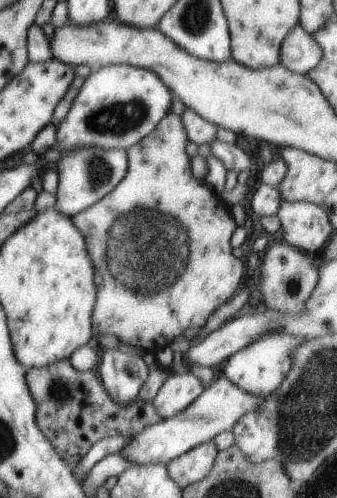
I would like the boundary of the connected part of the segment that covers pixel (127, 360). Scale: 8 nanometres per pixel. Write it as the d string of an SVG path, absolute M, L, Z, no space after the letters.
M118 348L115 350L102 349L100 353L102 356L100 360L98 359L95 369L98 371L98 376L107 395L109 395L114 402L118 402L120 406L126 406L126 404L134 402L134 400L138 398L140 388L142 388L142 384L146 382L146 378L148 378L149 374L149 366L144 360L145 354L128 354L118 350Z

